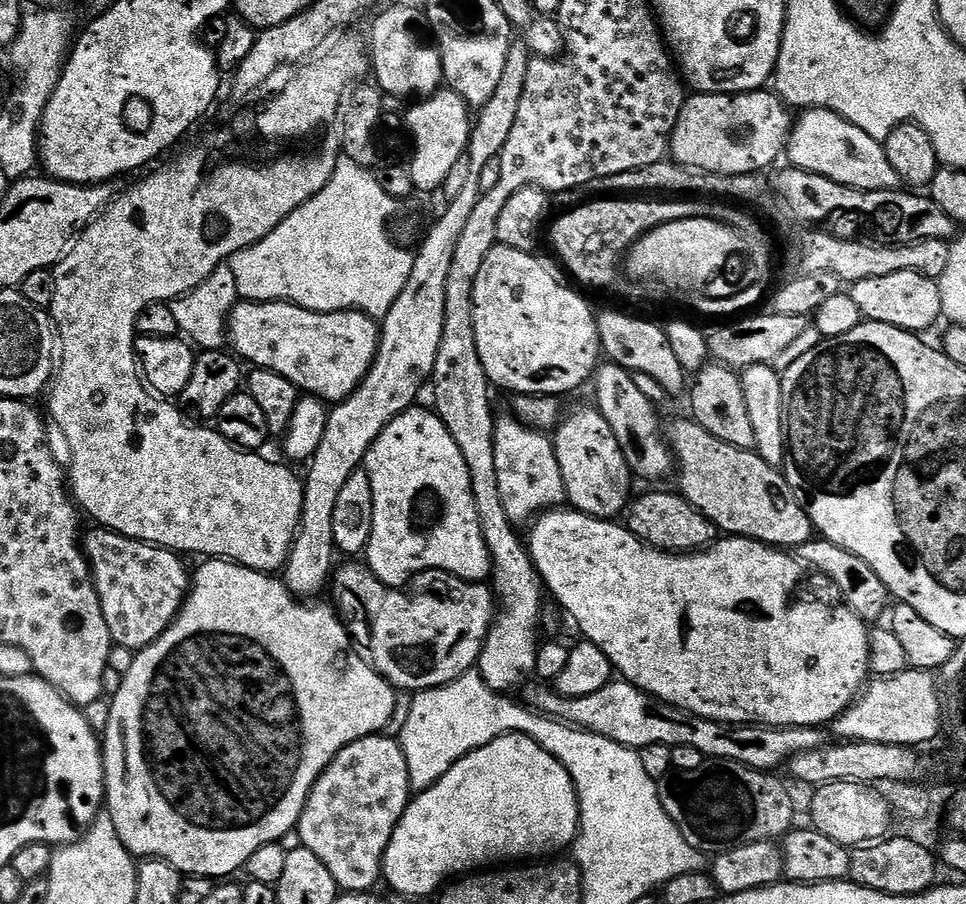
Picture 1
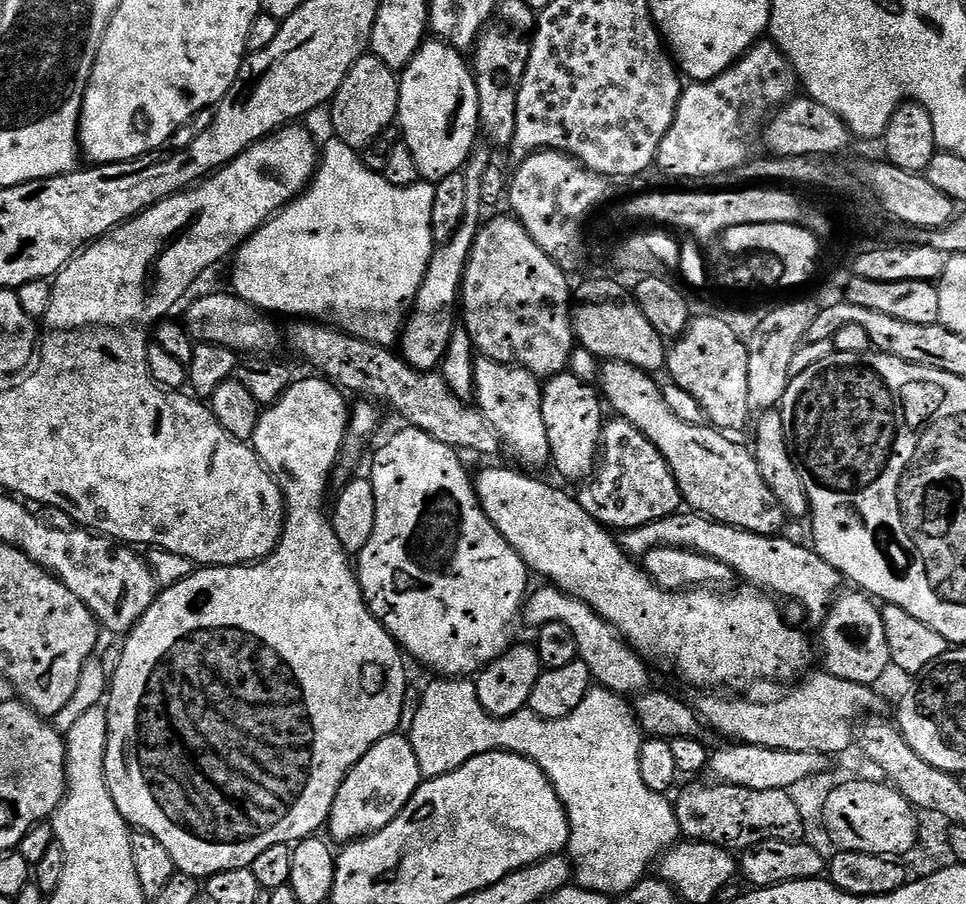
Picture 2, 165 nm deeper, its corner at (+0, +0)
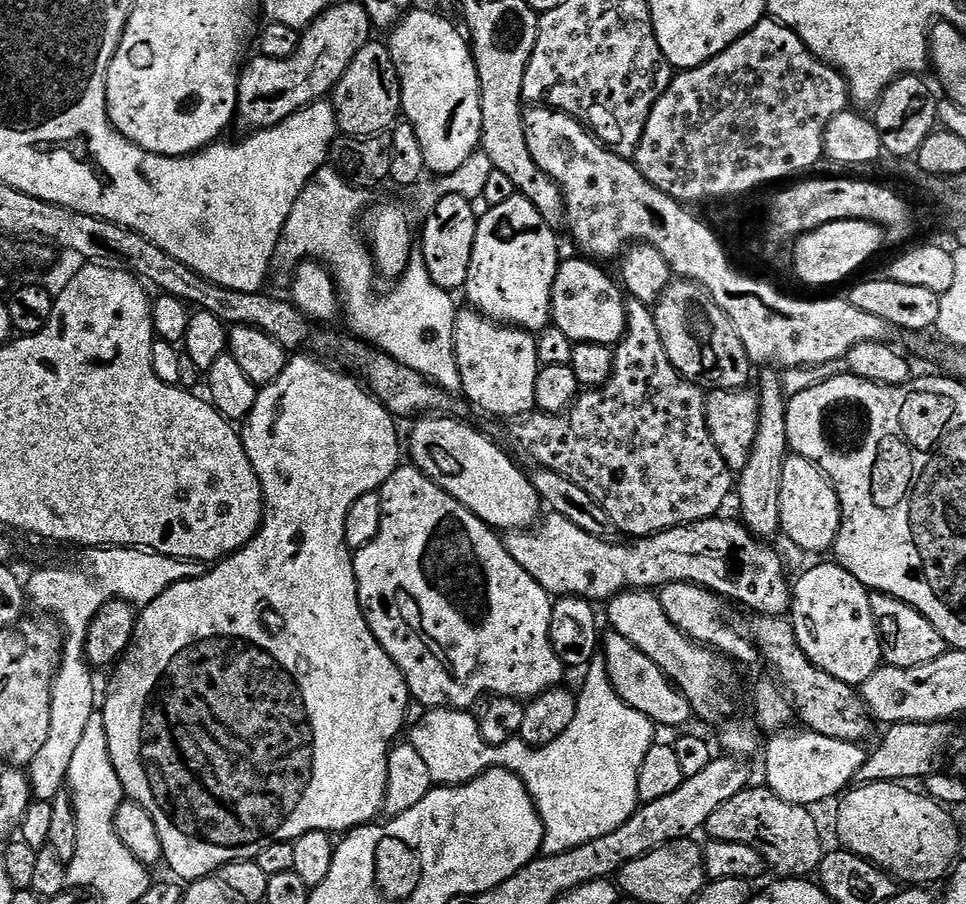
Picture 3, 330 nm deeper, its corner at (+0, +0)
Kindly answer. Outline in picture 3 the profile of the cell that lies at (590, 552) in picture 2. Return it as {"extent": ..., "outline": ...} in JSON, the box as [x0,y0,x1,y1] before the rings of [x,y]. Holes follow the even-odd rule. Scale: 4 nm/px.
{"extent":[406,414,542,530],"outline":[[[428,414],[413,423],[416,425],[413,426],[412,433],[406,436],[406,452],[407,455],[408,452],[412,455],[411,463],[422,469],[438,486],[445,488],[455,500],[462,502],[462,506],[470,509],[491,529],[524,530],[535,525],[541,515],[542,501],[534,490],[529,473],[524,473],[519,468],[521,465],[507,451],[504,453],[490,437],[483,436],[478,429],[471,428],[460,420],[451,420],[452,418],[448,414]]]}

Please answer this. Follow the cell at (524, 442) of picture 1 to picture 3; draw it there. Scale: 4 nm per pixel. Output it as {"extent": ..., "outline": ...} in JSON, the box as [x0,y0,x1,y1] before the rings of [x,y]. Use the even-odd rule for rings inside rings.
{"extent":[454,310,541,422],"outline":[[[475,310],[457,311],[454,350],[460,375],[460,392],[492,416],[511,422],[536,408],[534,386],[538,386],[541,370],[536,336],[522,328],[498,324]]]}

